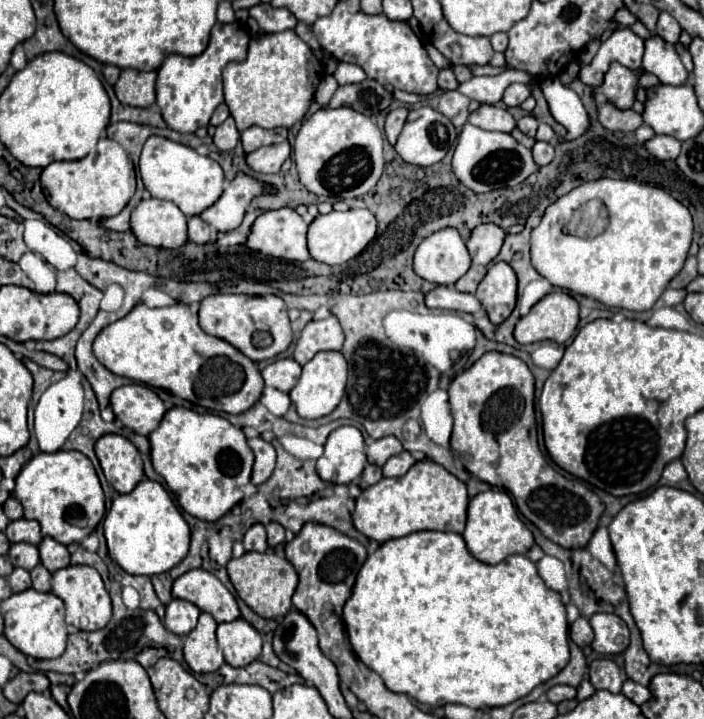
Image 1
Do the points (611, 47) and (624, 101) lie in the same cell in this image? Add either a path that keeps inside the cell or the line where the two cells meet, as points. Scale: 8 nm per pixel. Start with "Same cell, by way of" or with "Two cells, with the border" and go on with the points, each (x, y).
Two cells, with the border (592, 90), (596, 86), (603, 84), (603, 75), (607, 73), (607, 69), (610, 69), (614, 62), (620, 63), (622, 66), (633, 71), (641, 69)

